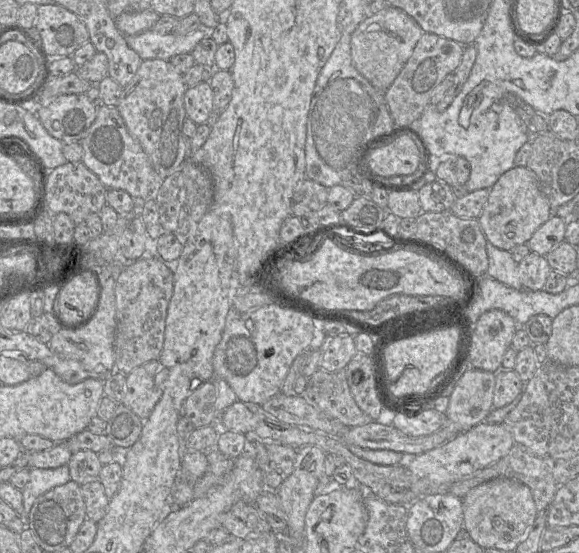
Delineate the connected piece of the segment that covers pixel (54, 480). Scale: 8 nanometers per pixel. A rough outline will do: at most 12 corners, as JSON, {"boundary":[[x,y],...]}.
{"boundary":[[68,465],[30,468],[21,490],[25,527],[35,500],[70,480]]}

